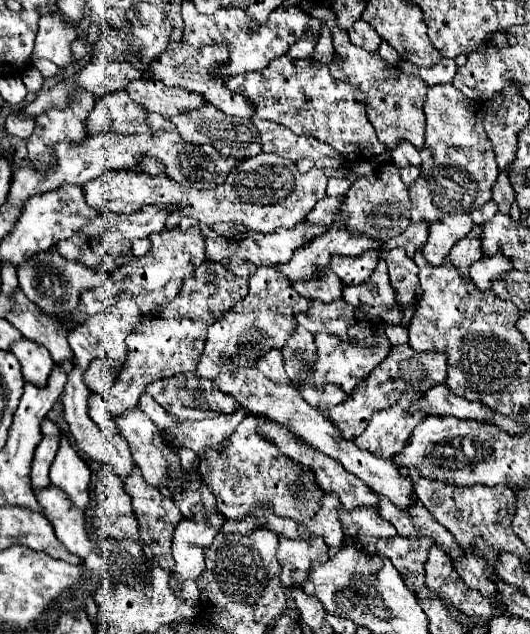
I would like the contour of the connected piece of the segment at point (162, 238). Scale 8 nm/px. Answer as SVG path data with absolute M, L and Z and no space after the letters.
M180 227L174 229L164 229L158 235L150 235L150 255L144 255L140 259L134 259L132 263L118 267L114 273L106 277L106 281L94 289L88 289L82 293L78 311L74 311L72 321L78 325L82 323L88 315L100 313L102 309L114 305L116 295L120 293L132 293L136 297L136 303L144 315L154 315L158 307L162 307L166 301L172 301L180 289L184 279L194 275L196 267L206 261L204 255L204 235L200 227L190 227L186 231L180 231Z

